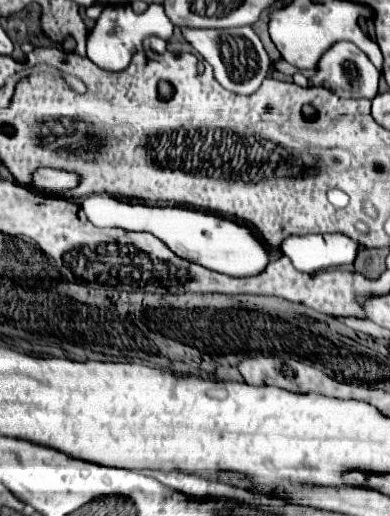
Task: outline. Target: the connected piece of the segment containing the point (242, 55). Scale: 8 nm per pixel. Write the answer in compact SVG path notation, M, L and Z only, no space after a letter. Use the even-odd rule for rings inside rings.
M251 26L227 28L227 30L187 30L183 28L183 36L213 66L217 82L235 94L251 96L253 92L259 90L263 80L275 68L275 60L271 60L271 56L263 48L259 36L253 32Z

